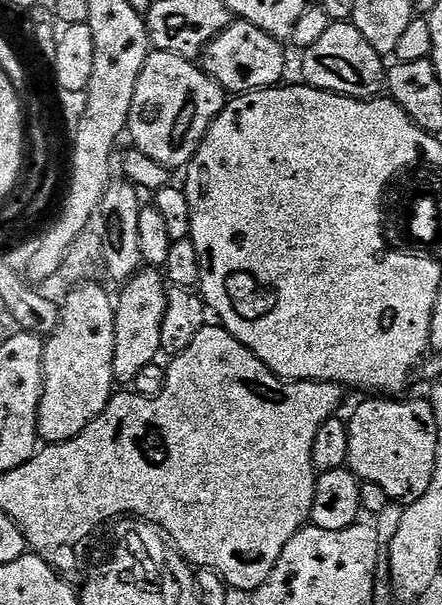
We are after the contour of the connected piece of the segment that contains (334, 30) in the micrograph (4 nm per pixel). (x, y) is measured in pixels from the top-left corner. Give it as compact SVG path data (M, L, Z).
M348 21L346 23L332 23L329 29L325 29L324 35L320 39L314 43L309 48L306 48L302 52L303 55L303 75L305 78L306 86L315 87L319 91L328 91L329 93L333 93L334 95L344 95L345 97L349 97L350 99L374 99L376 97L382 96L385 91L385 66L383 67L383 63L385 63L384 56L379 55L377 53L377 49L373 49L373 45L369 45L369 41L365 41L365 37L361 37L361 33L355 27L355 24Z

